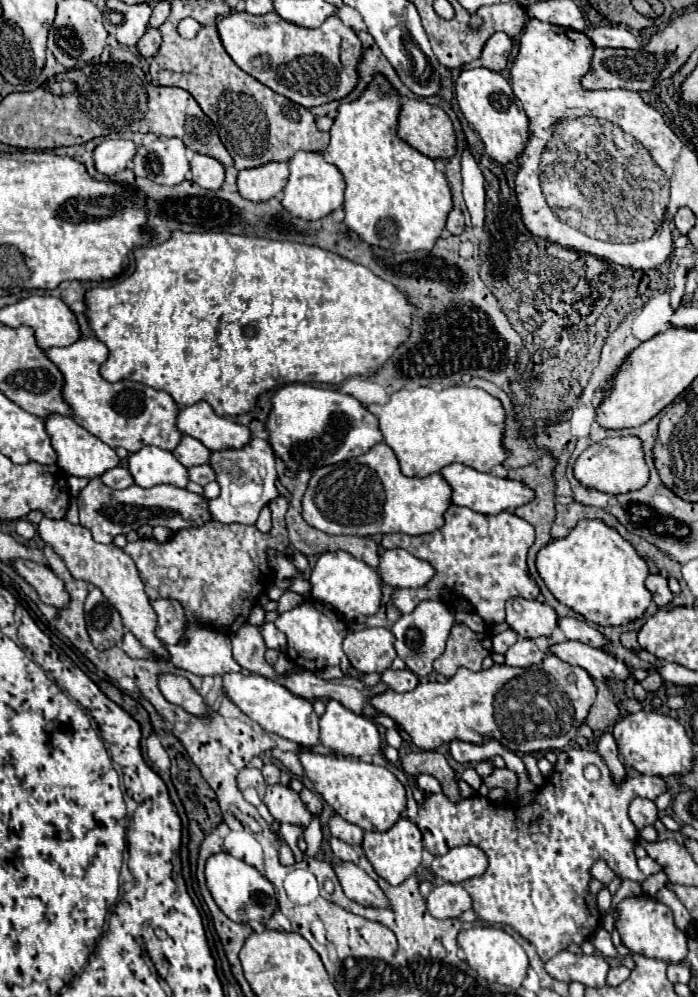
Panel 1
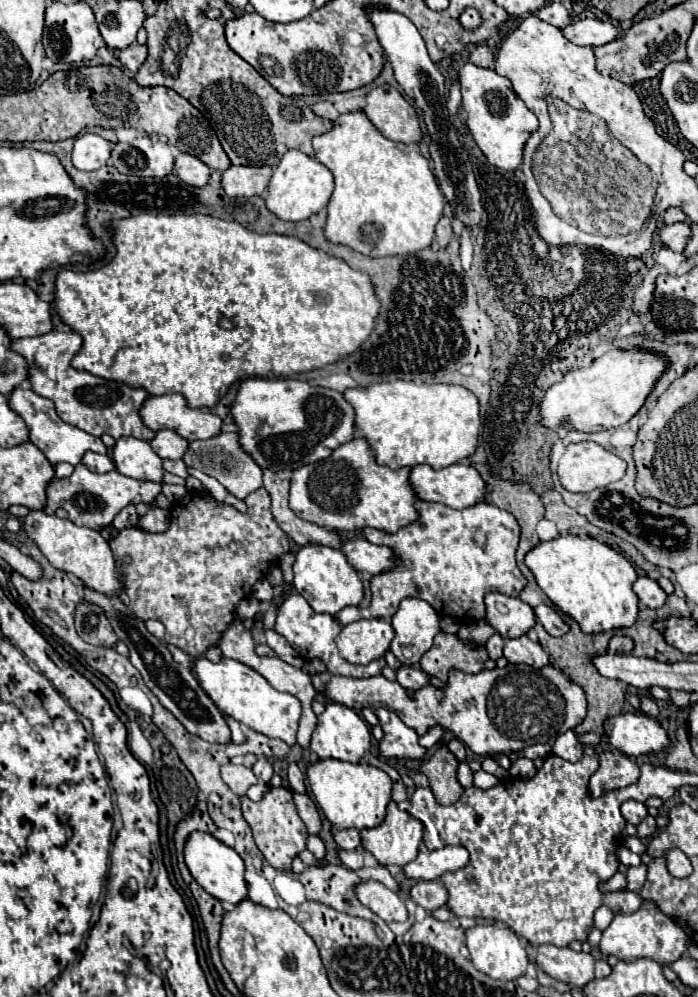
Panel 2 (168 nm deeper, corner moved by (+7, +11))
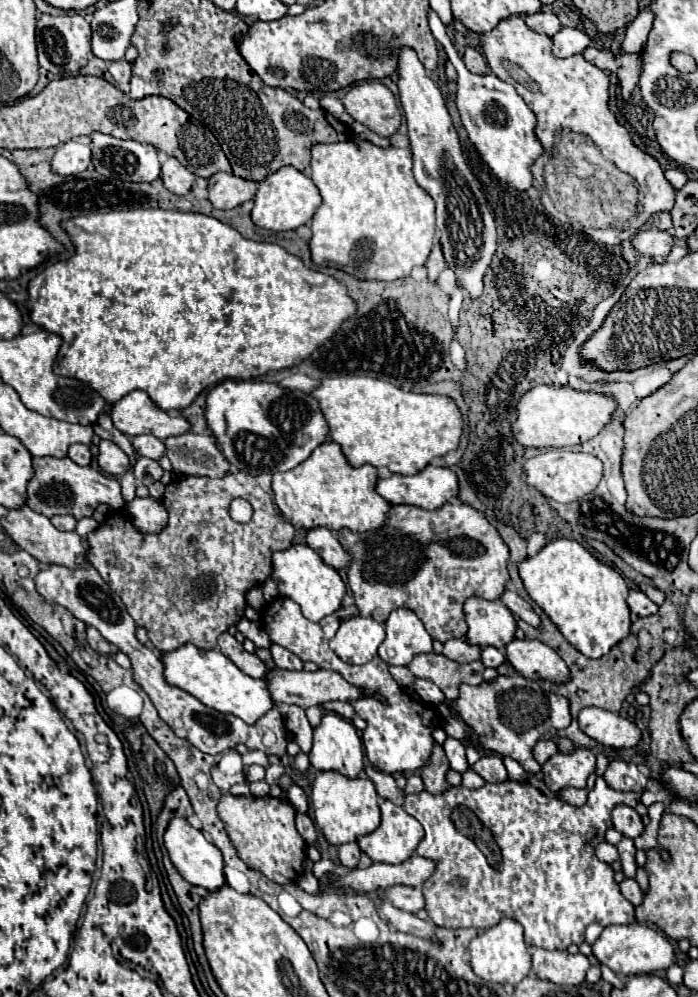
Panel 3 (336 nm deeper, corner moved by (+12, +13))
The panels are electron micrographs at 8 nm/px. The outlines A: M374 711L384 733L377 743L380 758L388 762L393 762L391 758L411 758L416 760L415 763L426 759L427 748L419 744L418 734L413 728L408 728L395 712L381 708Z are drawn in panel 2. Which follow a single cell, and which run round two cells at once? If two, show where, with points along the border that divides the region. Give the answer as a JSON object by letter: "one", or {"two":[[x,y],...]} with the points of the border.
{"A":"one"}

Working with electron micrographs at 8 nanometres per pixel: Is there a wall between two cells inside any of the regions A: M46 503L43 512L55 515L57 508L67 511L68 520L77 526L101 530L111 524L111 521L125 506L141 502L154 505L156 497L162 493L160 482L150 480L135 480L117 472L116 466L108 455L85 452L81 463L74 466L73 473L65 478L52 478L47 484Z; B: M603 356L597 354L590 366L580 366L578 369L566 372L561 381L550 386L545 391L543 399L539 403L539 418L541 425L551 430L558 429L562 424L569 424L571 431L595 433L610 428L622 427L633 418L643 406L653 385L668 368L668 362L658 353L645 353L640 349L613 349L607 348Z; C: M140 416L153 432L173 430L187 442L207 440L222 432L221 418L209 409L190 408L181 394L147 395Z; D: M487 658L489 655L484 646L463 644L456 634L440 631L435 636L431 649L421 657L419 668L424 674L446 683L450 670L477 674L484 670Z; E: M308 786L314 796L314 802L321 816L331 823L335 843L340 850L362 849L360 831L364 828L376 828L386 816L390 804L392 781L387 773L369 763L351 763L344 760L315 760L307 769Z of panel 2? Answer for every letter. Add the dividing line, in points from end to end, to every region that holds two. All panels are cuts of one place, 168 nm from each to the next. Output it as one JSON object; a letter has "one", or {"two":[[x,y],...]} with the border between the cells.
{"A":{"two":[[81,463],[88,469],[99,473],[115,469]]},"B":"one","C":"one","D":"one","E":{"two":[[333,828],[344,829],[354,827],[359,831]]}}

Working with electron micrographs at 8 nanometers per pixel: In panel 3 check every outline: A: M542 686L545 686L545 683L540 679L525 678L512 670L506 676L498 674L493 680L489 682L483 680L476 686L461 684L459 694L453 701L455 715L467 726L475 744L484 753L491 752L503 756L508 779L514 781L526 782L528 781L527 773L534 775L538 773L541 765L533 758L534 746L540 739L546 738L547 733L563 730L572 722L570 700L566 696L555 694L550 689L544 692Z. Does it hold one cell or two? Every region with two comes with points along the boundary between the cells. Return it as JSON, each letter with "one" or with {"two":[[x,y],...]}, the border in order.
{"A":{"two":[[503,757],[505,755],[511,756],[526,773]]}}

